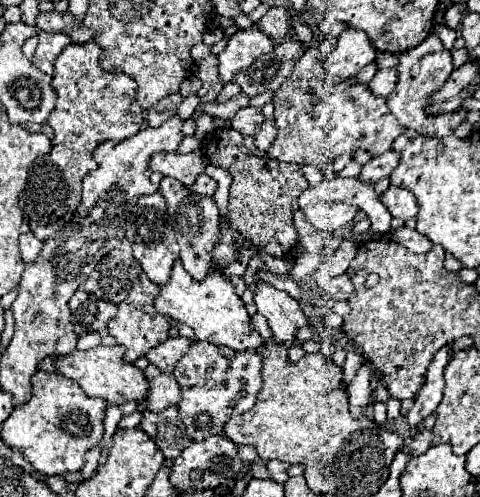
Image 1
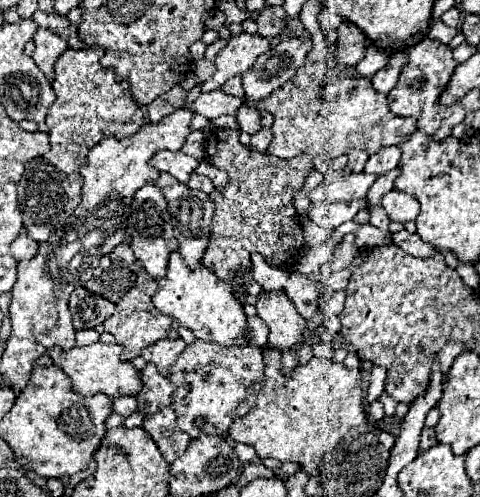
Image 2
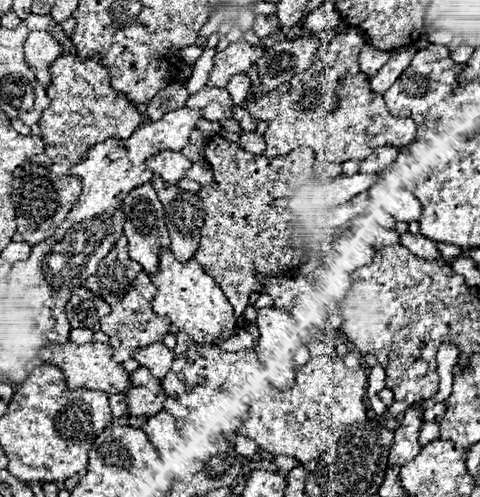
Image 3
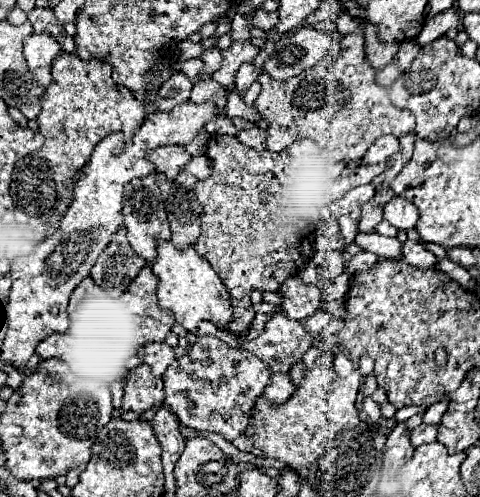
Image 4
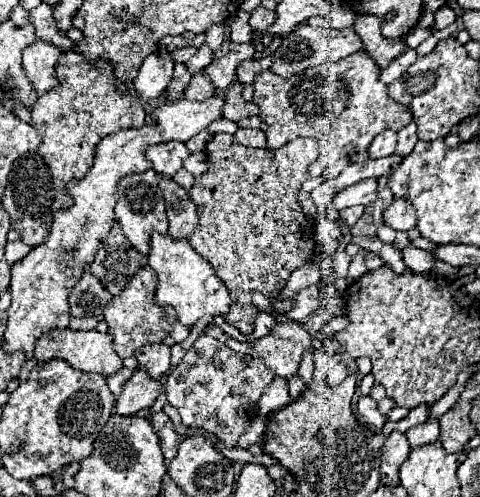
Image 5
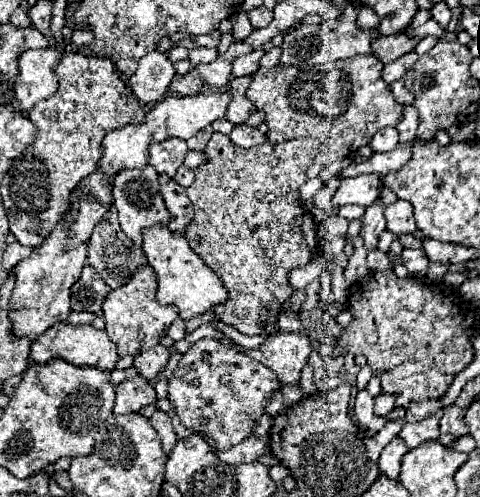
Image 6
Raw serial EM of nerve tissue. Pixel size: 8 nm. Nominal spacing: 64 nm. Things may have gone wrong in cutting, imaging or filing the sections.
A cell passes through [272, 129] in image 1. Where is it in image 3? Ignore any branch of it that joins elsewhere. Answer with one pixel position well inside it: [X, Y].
[253, 142]

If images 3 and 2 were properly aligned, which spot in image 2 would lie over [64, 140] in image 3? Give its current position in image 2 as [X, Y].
[67, 137]

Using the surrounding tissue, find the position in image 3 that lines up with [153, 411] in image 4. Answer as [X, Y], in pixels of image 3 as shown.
[150, 415]

